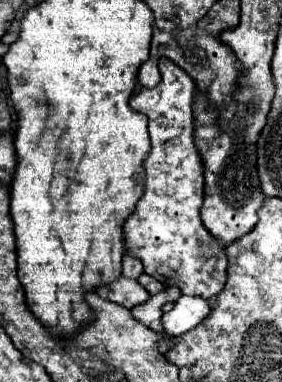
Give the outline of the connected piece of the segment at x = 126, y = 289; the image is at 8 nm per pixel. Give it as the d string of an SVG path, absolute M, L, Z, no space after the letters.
M120 276L118 282L114 284L108 284L108 286L102 286L96 290L102 298L110 300L110 302L116 302L124 308L134 308L142 302L146 302L150 298L150 294L138 284L138 280L128 280L124 276Z

